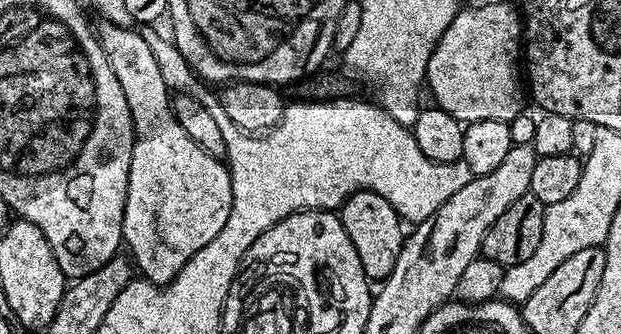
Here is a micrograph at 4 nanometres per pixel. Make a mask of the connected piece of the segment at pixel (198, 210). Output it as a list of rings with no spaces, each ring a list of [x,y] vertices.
[[[99,23],[96,35],[124,90],[134,120],[134,145],[128,170],[122,238],[141,279],[159,286],[171,284],[180,270],[228,222],[232,210],[230,169],[184,134],[172,111],[172,93],[164,84],[151,47],[138,30]]]

